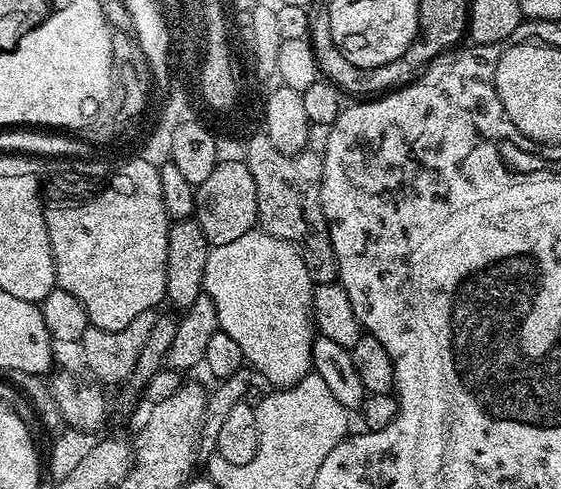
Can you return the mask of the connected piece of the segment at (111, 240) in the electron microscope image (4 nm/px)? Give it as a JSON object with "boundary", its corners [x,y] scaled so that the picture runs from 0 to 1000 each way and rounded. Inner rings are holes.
{"boundary":[[[235,335],[191,387],[187,401],[169,411],[157,407],[150,427],[130,427],[125,434],[80,431],[82,462],[96,524],[102,589],[143,611],[166,671],[214,677],[214,669],[228,669],[242,644],[280,634],[280,624],[289,624],[296,609],[294,530],[305,454],[296,442],[292,407],[285,399],[282,342]]]}

